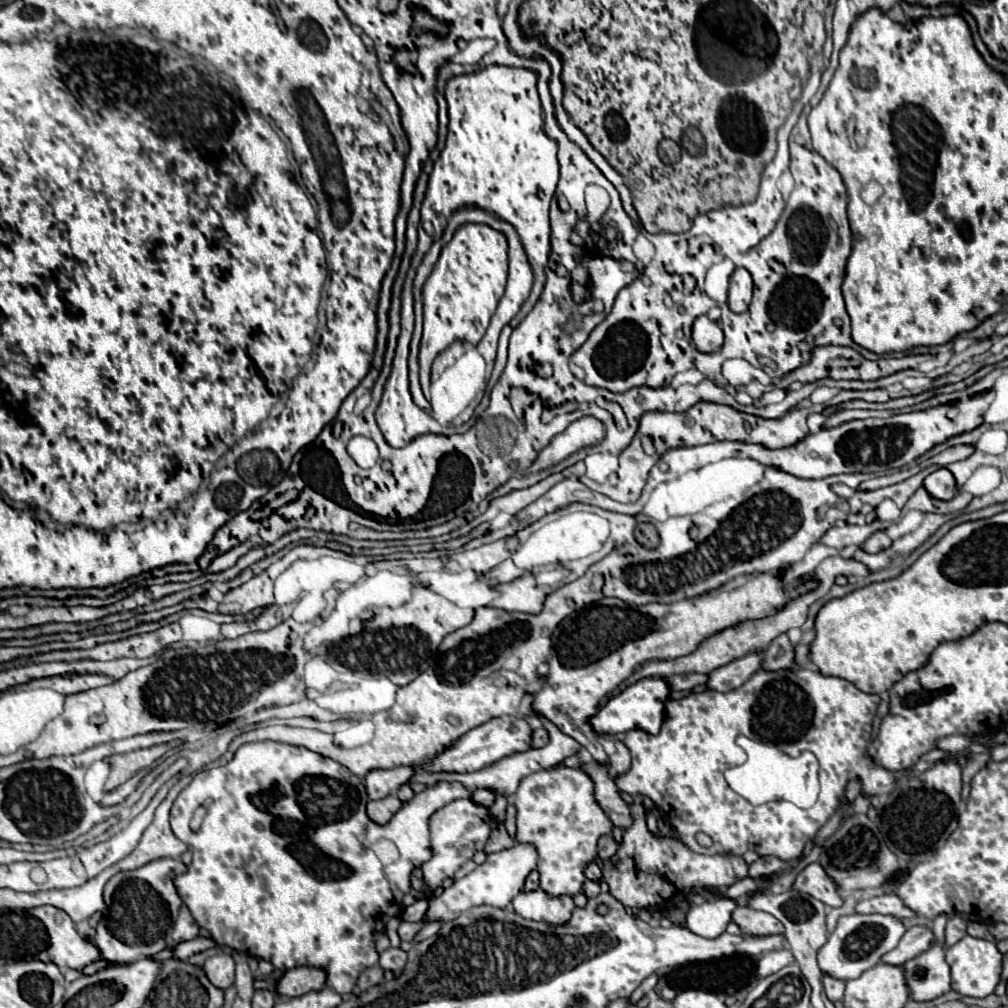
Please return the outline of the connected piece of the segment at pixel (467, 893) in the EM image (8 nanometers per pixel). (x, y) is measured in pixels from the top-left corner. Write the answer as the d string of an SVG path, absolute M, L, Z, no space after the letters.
M514 842L512 848L488 854L488 860L484 864L476 866L476 870L472 870L462 880L456 880L452 886L444 888L440 896L432 896L428 900L428 912L426 912L428 920L436 920L436 918L454 920L464 910L468 910L472 906L480 906L480 904L506 908L510 904L510 900L524 888L528 874L532 870L536 870L536 862L538 862L538 852L532 844Z

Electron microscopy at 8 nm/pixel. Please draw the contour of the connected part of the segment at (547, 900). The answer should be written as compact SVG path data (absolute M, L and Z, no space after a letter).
M522 890L512 900L514 910L528 920L540 920L546 924L564 924L574 910L574 902L570 896L550 896L544 890Z

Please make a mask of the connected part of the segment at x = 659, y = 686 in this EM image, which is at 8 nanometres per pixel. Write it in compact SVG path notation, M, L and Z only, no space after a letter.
M644 678L644 680L628 686L618 696L610 698L590 720L592 728L598 734L618 734L618 732L628 732L634 728L642 728L650 734L658 734L662 724L666 722L666 702L670 698L670 692L672 692L672 688L664 678Z

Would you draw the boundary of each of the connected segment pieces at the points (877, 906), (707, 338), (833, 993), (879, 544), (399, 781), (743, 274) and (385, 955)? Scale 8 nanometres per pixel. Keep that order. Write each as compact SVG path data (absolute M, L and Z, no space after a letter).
M882 894L882 896L876 896L876 898L870 898L870 900L862 900L858 906L856 906L856 912L858 914L894 914L898 918L914 918L916 912L912 912L900 896L896 894Z
M698 316L692 326L692 342L700 352L716 352L724 344L724 332L708 316Z
M824 976L824 988L826 988L826 996L834 1002L834 1000L840 1000L844 996L844 988L846 988L846 982L844 980L838 980L838 978L832 978L832 976Z
M874 532L860 548L874 554L874 552L882 552L882 550L890 548L890 544L892 544L892 540L886 536L886 532Z
M392 768L392 770L374 770L364 778L366 792L370 800L386 798L392 790L398 790L414 774L414 768Z
M736 268L730 276L728 306L732 312L744 312L752 302L752 276L746 268Z
M388 948L380 954L380 962L378 962L384 970L390 970L398 976L398 972L402 972L404 964L406 964L406 952L402 948Z

